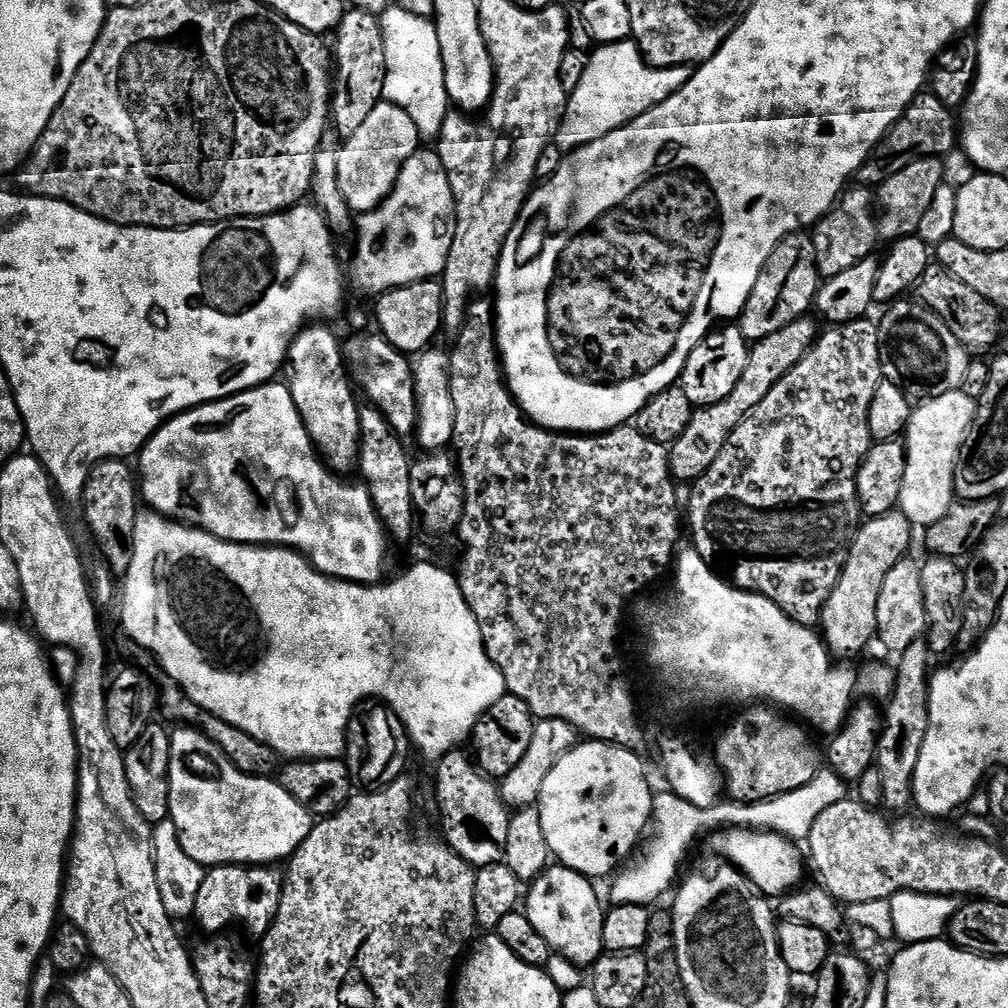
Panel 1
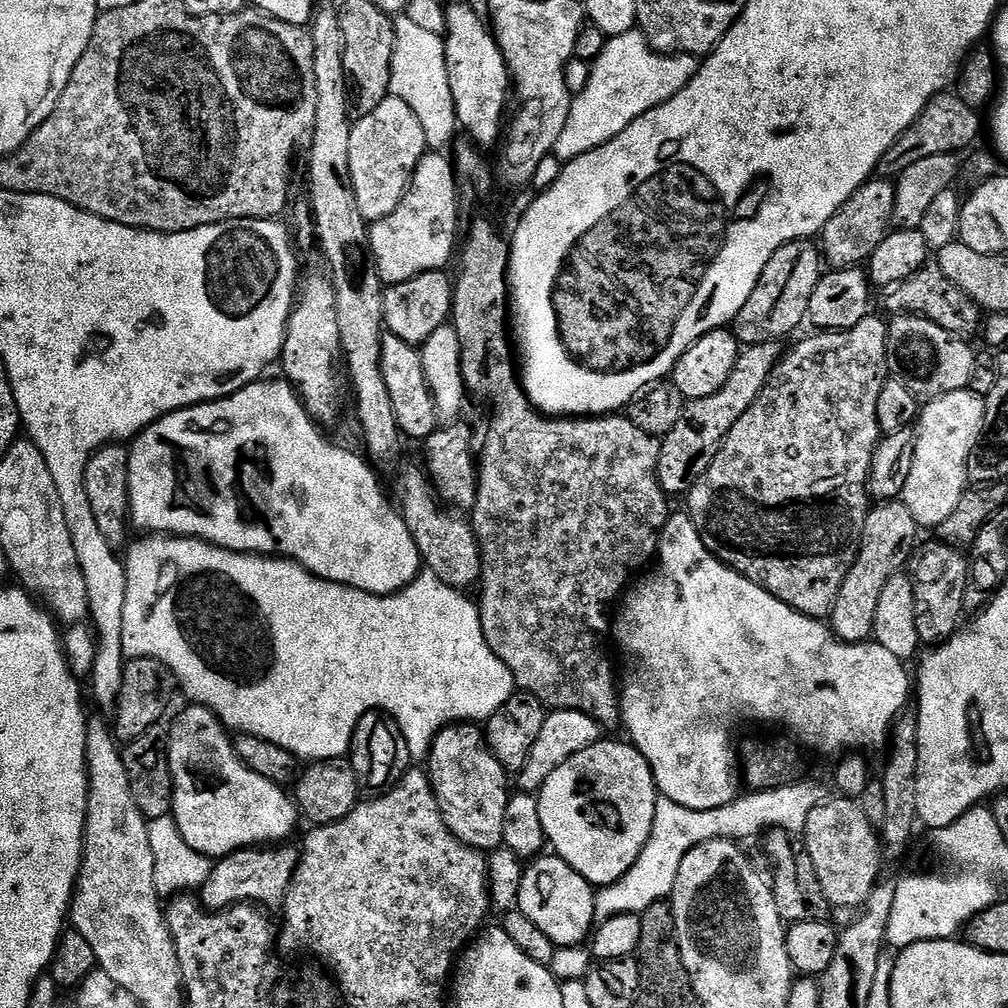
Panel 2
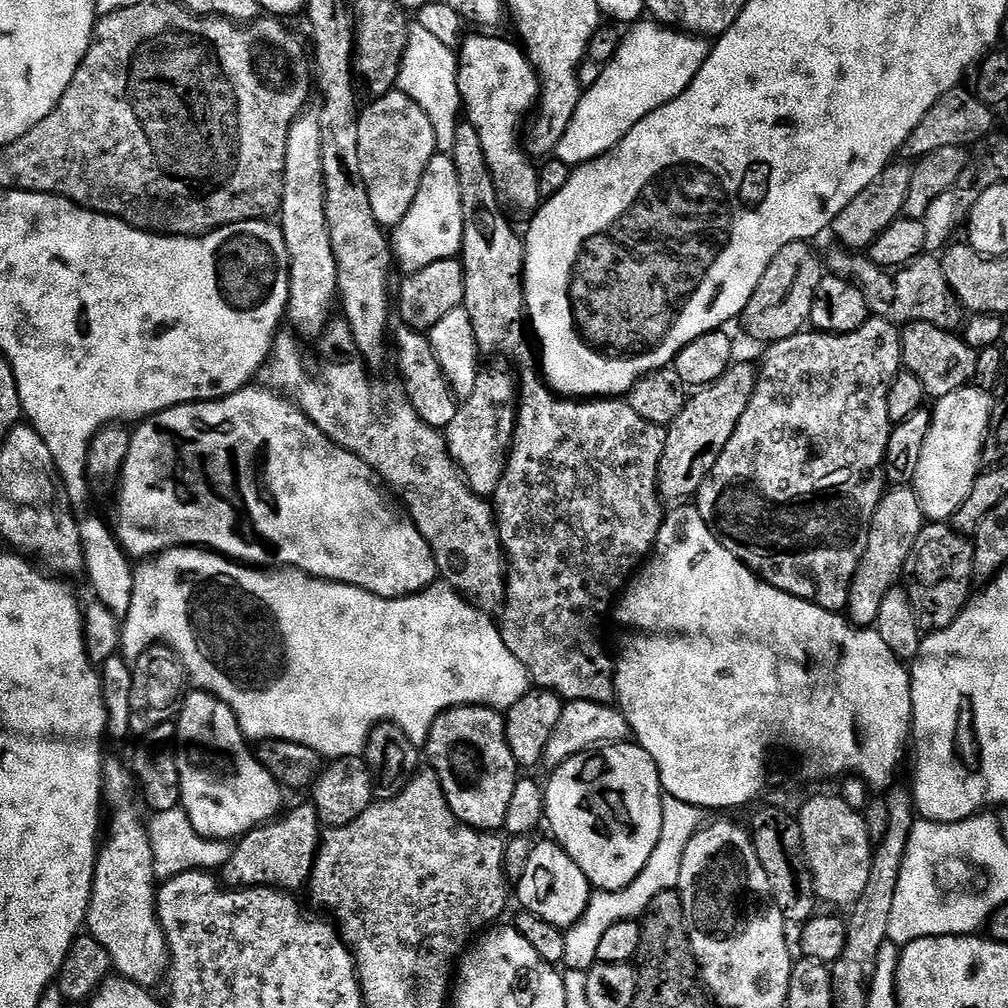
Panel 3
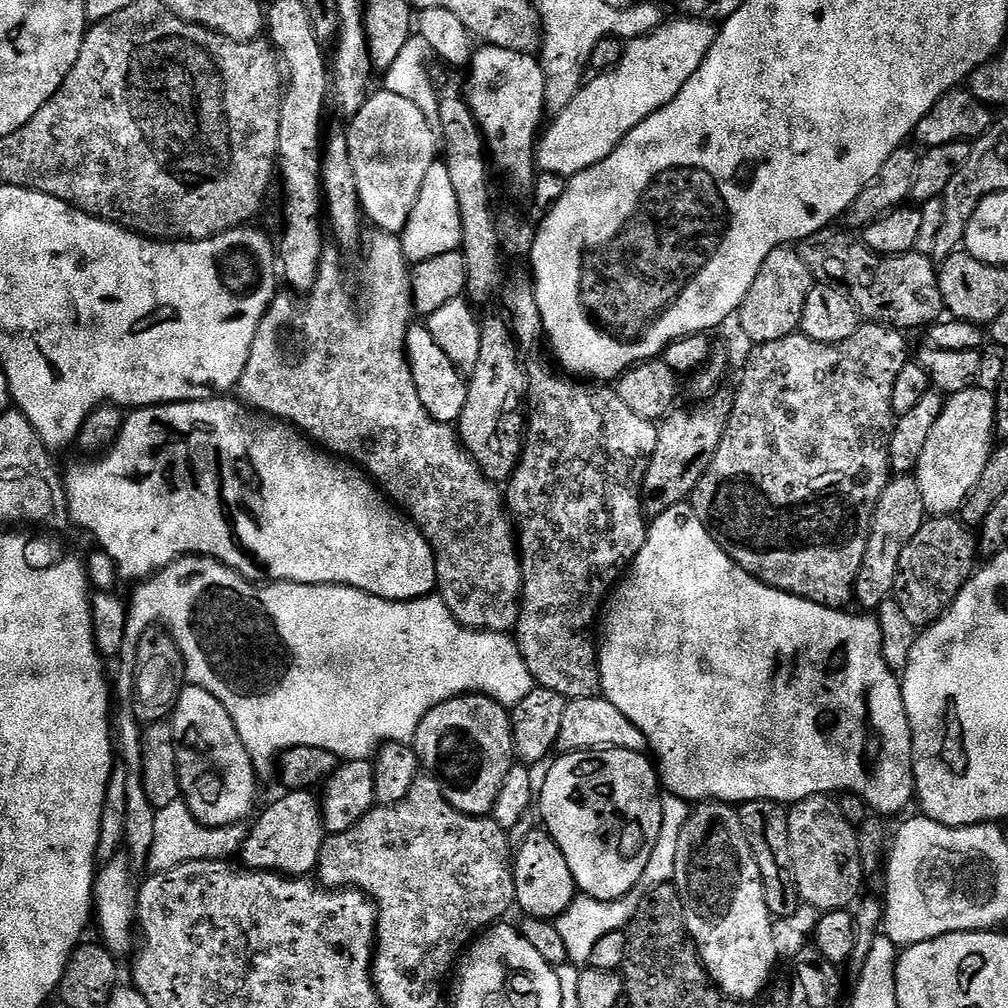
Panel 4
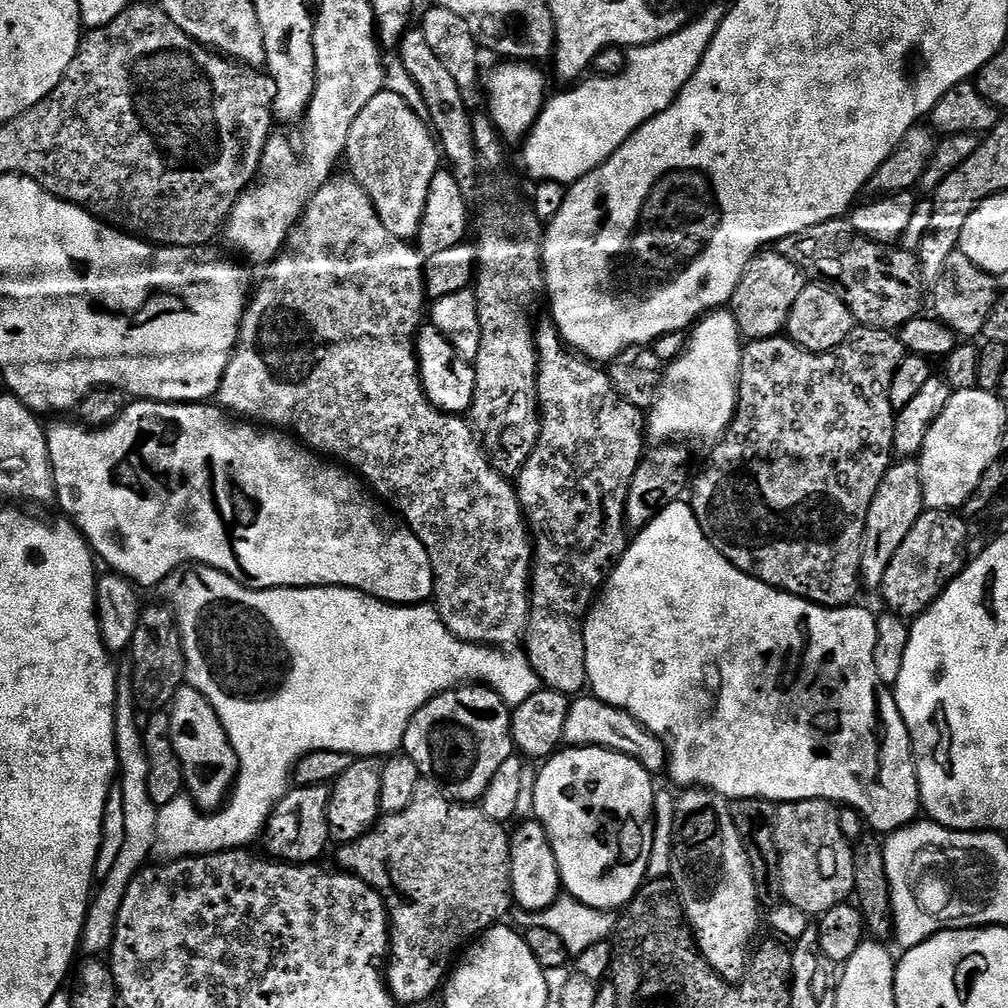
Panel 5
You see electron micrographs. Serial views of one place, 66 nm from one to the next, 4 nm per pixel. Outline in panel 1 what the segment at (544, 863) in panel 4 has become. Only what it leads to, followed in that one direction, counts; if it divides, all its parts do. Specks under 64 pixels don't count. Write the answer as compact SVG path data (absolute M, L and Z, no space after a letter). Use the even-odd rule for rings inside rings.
M549 866L545 868L543 874L541 874L536 880L531 881L529 890L526 892L526 900L528 896L528 908L526 907L526 915L530 922L533 924L535 930L538 930L538 934L542 936L548 943L553 953L559 954L567 959L570 963L577 966L591 966L596 963L598 957L604 952L604 943L602 942L602 926L604 925L604 914L606 911L605 905L600 905L600 896L596 893L596 888L589 877L584 876L581 872L575 872L572 868L566 868L563 866Z

